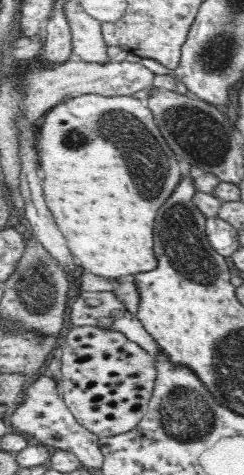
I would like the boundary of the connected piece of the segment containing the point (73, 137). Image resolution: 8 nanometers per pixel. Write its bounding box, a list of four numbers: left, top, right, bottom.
[34,94,182,280]

